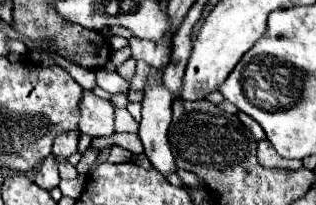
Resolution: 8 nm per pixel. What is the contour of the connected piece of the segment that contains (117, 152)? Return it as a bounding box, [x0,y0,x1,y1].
[105,146,131,164]

